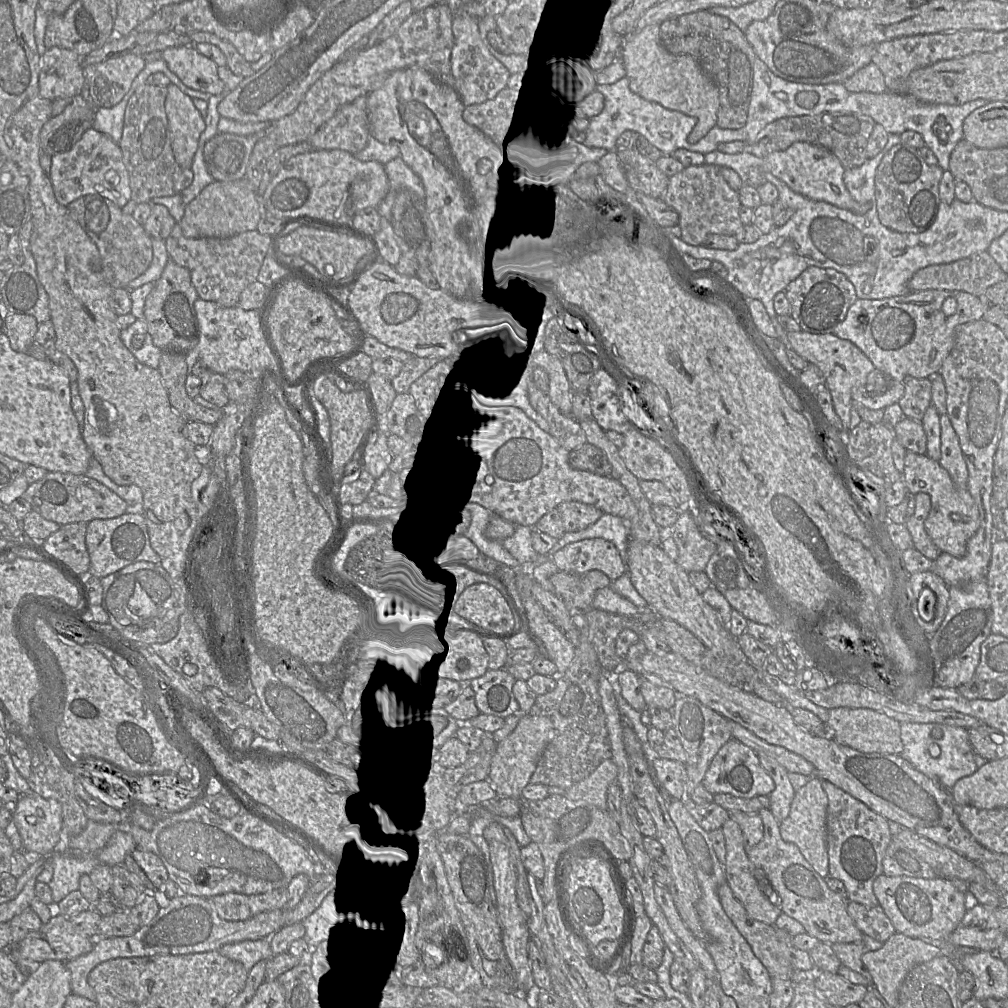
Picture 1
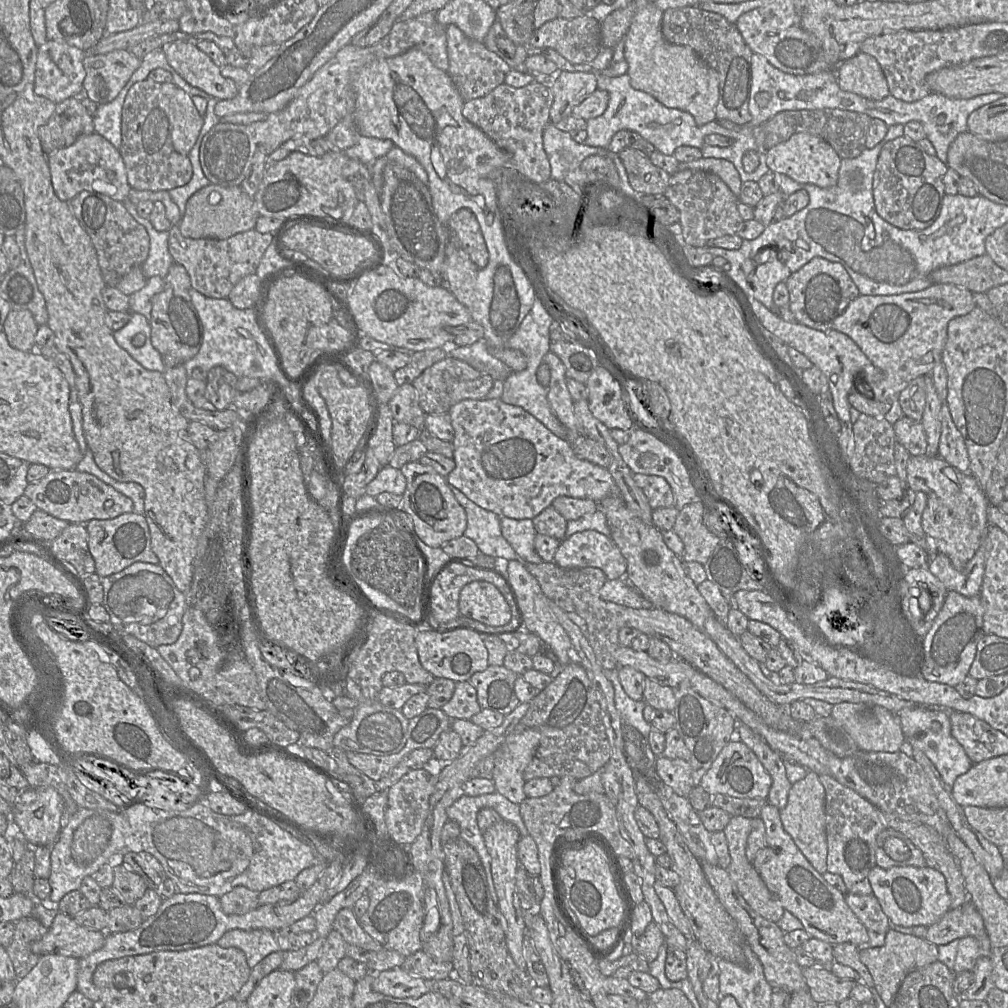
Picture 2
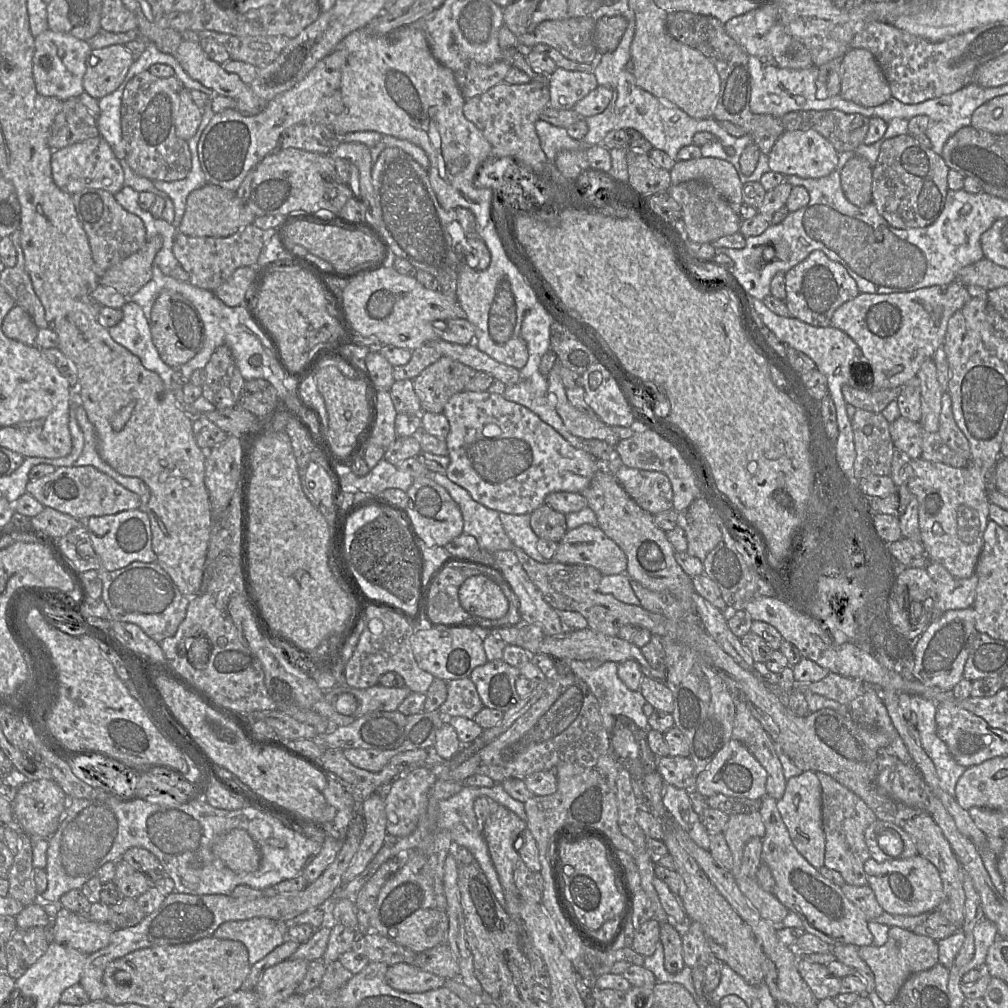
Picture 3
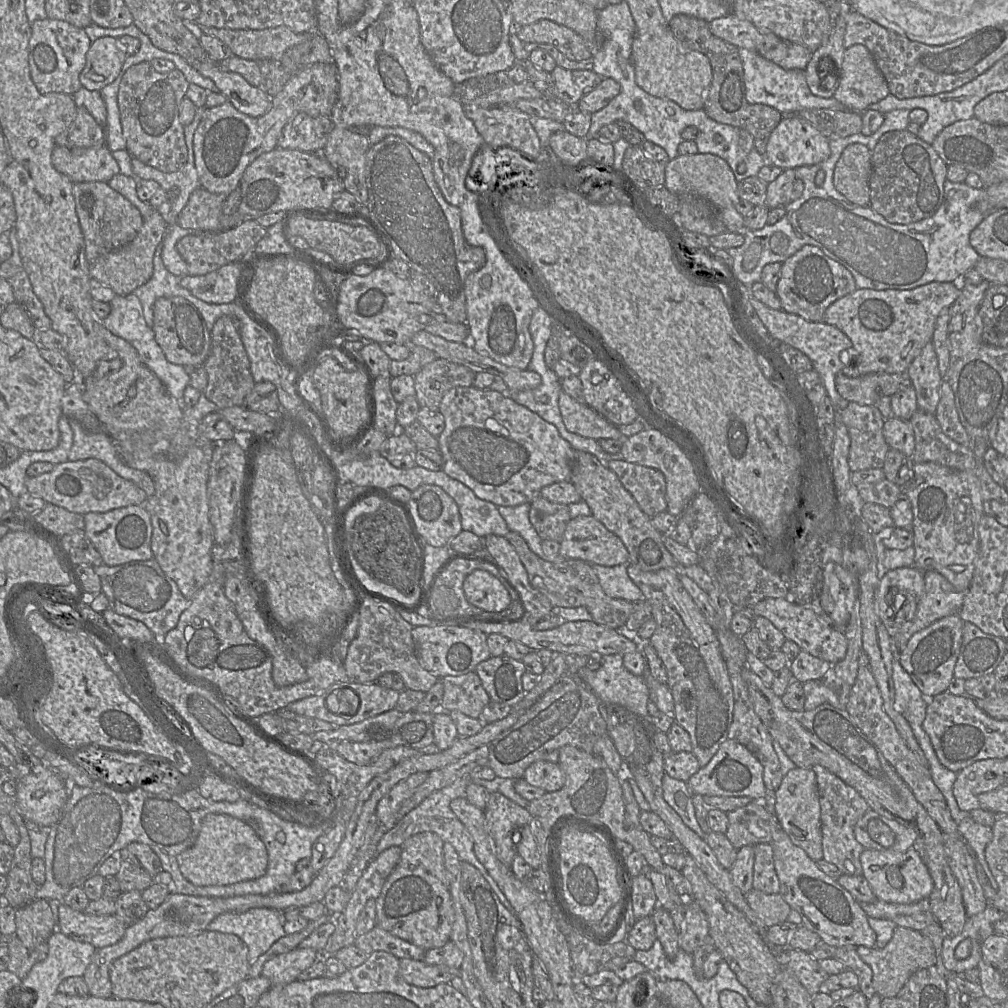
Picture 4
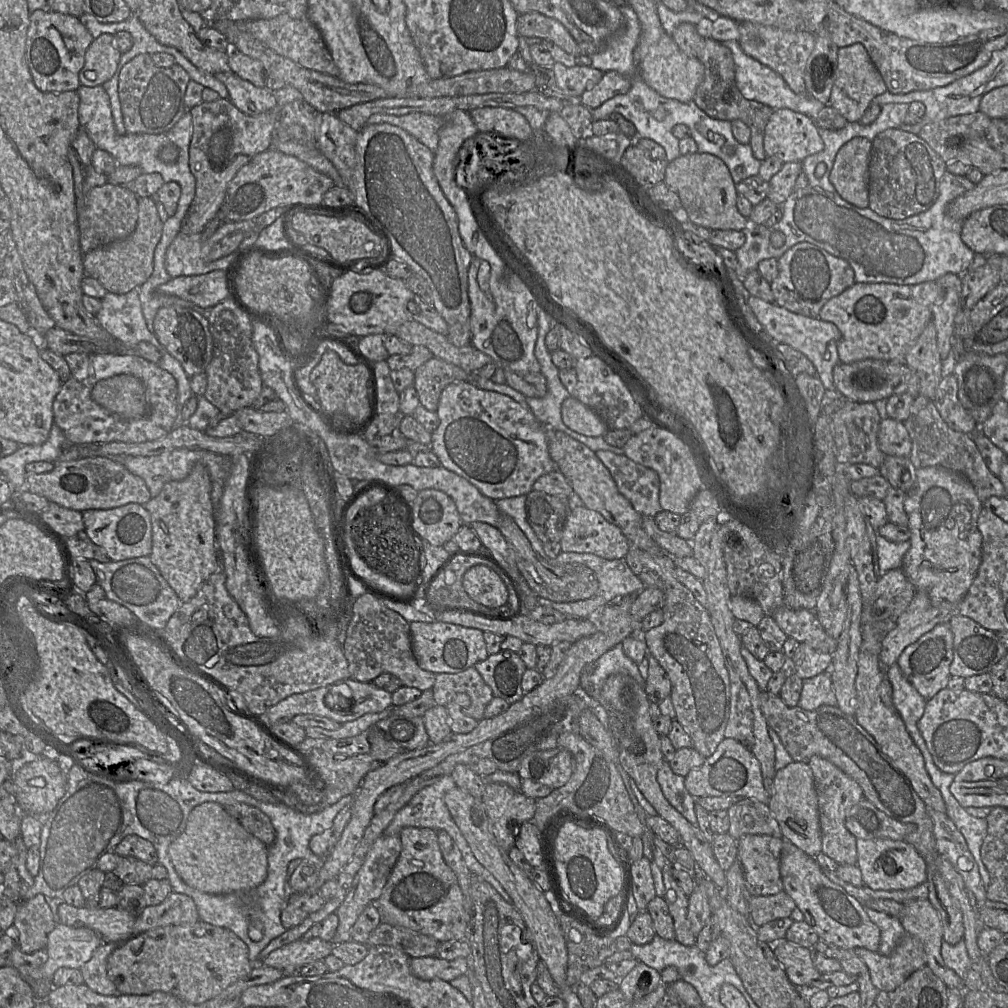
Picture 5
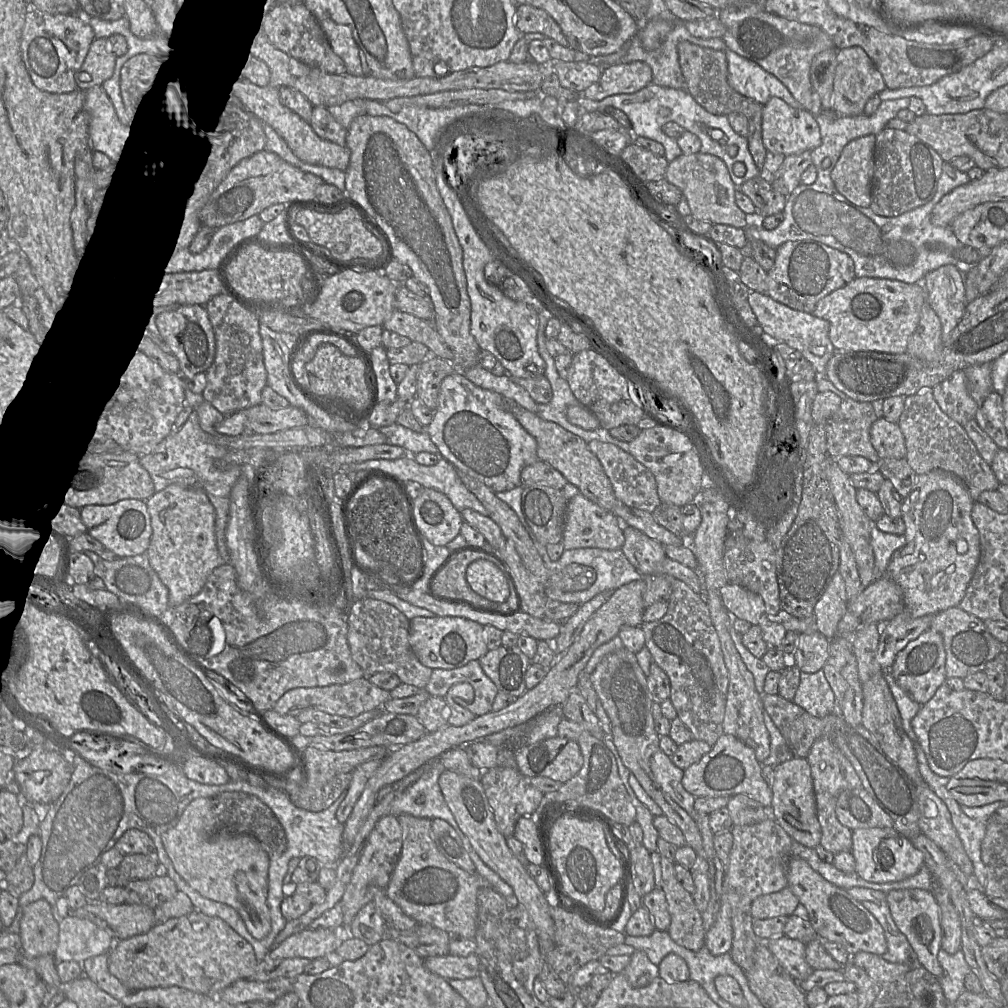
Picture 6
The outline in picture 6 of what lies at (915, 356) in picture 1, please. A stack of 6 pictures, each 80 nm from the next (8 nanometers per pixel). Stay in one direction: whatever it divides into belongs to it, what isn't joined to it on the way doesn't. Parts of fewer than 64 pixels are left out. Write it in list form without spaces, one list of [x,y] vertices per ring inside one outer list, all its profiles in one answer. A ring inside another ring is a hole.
[[[855,277],[844,287],[819,300],[812,314],[829,322],[829,339],[836,350],[902,354],[907,352],[908,340],[919,324],[921,309],[926,301],[922,283],[907,284],[890,279]]]

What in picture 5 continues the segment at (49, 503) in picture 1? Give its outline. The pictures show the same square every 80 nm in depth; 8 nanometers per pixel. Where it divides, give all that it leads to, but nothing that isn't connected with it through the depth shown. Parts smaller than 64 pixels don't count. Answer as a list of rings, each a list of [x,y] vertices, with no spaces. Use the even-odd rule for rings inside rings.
[[[86,457],[54,464],[54,469],[50,472],[27,473],[25,489],[44,496],[50,502],[80,512],[89,509],[112,509],[128,503],[144,505],[151,499],[149,489],[141,477],[107,457]]]

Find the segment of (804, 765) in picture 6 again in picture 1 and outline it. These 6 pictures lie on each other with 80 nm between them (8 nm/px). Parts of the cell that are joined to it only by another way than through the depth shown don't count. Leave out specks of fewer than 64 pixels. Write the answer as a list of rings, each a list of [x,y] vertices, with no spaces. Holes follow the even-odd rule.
[[[813,776],[811,780],[795,792],[788,817],[780,823],[780,835],[786,842],[794,843],[813,869],[823,878],[829,875],[827,851],[827,807],[828,797],[822,788],[821,779]]]

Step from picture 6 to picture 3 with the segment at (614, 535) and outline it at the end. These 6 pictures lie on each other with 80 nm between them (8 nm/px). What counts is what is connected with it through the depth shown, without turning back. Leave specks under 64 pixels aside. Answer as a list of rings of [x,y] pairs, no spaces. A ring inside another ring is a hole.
[[[582,524],[567,530],[558,543],[554,556],[557,562],[590,565],[602,575],[616,575],[627,570],[625,553],[599,526]]]

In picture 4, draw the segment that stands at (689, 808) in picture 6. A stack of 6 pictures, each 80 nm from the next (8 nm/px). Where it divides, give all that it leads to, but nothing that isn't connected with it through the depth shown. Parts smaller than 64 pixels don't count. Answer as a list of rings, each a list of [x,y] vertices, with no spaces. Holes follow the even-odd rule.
[[[665,773],[662,779],[663,797],[671,808],[682,818],[683,822],[699,836],[705,838],[693,805],[693,794],[687,782],[672,778]]]

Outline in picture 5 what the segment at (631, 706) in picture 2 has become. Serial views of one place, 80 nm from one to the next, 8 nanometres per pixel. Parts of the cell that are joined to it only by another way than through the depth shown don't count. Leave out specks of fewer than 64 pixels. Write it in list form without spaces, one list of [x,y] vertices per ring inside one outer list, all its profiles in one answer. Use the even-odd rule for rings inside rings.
[[[621,644],[606,651],[595,662],[595,671],[590,675],[593,688],[602,688],[605,680],[617,673],[628,674],[637,682],[645,684],[638,665],[624,653]]]

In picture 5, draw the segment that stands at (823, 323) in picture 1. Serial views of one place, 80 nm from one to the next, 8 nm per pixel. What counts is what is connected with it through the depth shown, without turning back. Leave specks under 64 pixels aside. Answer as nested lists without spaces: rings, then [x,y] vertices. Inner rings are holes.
[[[800,242],[778,259],[778,276],[770,283],[775,303],[787,310],[819,318],[822,307],[856,283],[849,263],[809,242]]]

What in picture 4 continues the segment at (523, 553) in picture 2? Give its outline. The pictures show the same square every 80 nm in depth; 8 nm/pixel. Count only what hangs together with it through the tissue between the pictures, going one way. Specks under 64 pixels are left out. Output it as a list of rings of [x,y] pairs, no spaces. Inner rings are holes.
[[[530,503],[520,504],[518,506],[498,506],[498,511],[506,521],[510,531],[517,532],[527,542],[529,548],[541,559],[548,562],[562,562],[566,560],[560,554],[548,556],[542,550],[542,539],[536,532],[529,520]]]

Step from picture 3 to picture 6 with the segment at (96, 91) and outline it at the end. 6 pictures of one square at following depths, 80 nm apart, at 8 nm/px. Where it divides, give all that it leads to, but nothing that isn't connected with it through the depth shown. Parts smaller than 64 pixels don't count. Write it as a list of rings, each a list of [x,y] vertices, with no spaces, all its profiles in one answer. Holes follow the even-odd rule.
[[[95,37],[81,68],[75,73],[77,88],[86,91],[93,86],[101,86],[112,76],[116,57],[107,38]]]

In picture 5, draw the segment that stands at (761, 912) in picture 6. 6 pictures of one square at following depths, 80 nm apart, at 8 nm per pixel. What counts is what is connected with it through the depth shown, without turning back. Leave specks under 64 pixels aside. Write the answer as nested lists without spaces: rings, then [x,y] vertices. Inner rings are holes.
[[[784,891],[774,895],[752,896],[749,903],[749,918],[754,927],[773,920],[790,917],[796,904]]]

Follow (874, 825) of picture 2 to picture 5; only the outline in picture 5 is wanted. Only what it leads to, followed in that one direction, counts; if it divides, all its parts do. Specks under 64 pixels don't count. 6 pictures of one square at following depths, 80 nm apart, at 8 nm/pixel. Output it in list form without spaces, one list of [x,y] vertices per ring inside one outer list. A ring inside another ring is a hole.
[[[813,756],[808,765],[813,772],[818,800],[822,852],[839,865],[857,865],[857,838],[846,828],[845,819],[848,811],[864,797],[863,790],[857,781],[827,759]]]

